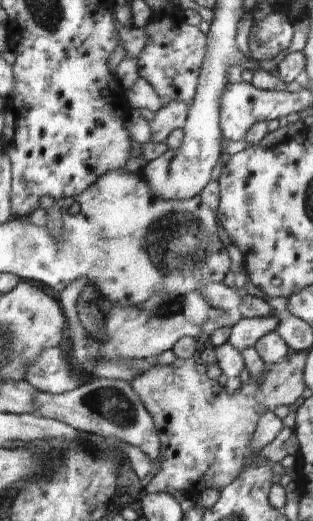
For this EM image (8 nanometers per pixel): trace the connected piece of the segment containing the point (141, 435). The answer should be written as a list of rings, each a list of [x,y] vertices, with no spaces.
[[[93,375],[92,382],[83,382],[74,390],[62,394],[37,391],[34,396],[34,414],[63,422],[80,432],[119,438],[122,442],[140,448],[150,460],[160,454],[160,439],[153,418],[147,413],[130,383],[123,379]]]

